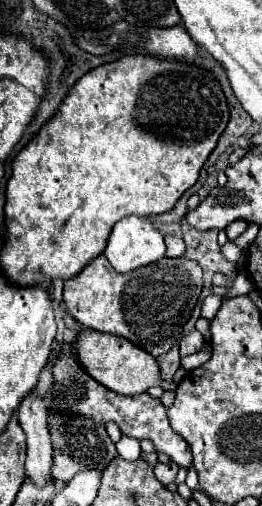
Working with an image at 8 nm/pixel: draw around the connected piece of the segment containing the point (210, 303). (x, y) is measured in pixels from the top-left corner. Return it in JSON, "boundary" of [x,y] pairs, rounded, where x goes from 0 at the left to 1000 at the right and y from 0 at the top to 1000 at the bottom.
{"boundary":[[[798,583],[798,587],[775,595],[767,626],[782,626],[782,630],[813,630],[821,619],[828,619],[828,611],[836,611],[836,603],[844,603],[844,587],[828,587],[828,583]]]}

